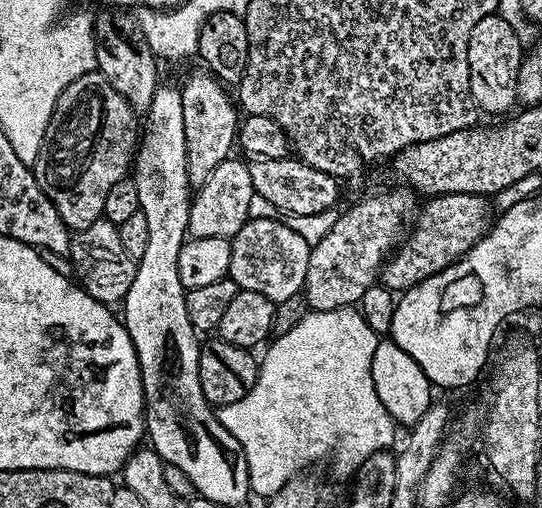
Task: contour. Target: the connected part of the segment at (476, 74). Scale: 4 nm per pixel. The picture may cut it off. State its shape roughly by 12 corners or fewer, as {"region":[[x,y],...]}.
{"region":[[486,16],[467,43],[471,96],[484,113],[519,98],[524,41]]}

